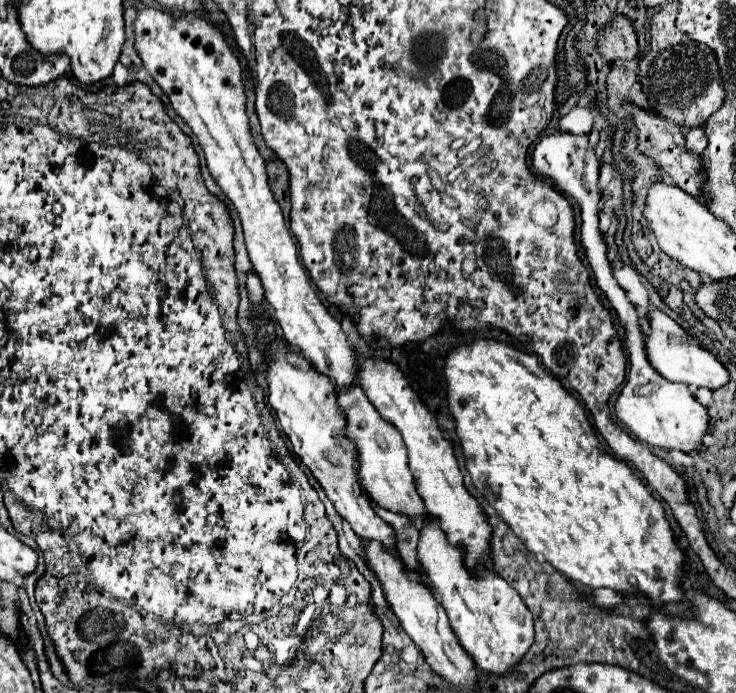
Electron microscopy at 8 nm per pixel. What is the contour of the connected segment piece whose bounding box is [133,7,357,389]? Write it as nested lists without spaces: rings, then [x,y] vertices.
[[[143,7],[137,11],[133,27],[135,27],[135,51],[137,51],[139,59],[143,61],[145,69],[151,73],[155,83],[163,89],[163,93],[167,93],[175,113],[195,133],[195,137],[205,153],[209,173],[213,175],[213,179],[221,187],[221,191],[229,197],[229,201],[235,205],[235,209],[241,217],[249,259],[253,263],[253,269],[257,271],[257,275],[263,281],[267,303],[271,305],[273,317],[279,321],[285,339],[291,341],[291,345],[299,347],[301,353],[313,363],[313,367],[317,367],[321,373],[331,377],[337,387],[341,387],[341,389],[349,387],[351,383],[355,383],[355,371],[357,371],[355,353],[349,347],[347,335],[343,333],[339,321],[323,305],[317,289],[311,287],[311,279],[305,273],[305,269],[299,261],[299,255],[295,255],[297,247],[289,235],[281,207],[275,201],[275,197],[267,185],[267,173],[265,173],[263,159],[253,143],[251,133],[249,133],[249,119],[245,113],[243,69],[241,69],[239,59],[233,55],[223,33],[207,19],[193,15],[193,13],[175,17],[173,13],[165,13],[165,11],[155,9],[155,7]]]

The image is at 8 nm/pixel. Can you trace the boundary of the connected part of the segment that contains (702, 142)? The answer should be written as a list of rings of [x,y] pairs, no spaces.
[[[691,129],[687,135],[685,135],[685,141],[687,141],[687,151],[691,153],[701,153],[705,147],[707,147],[707,137],[703,133],[703,129]]]

